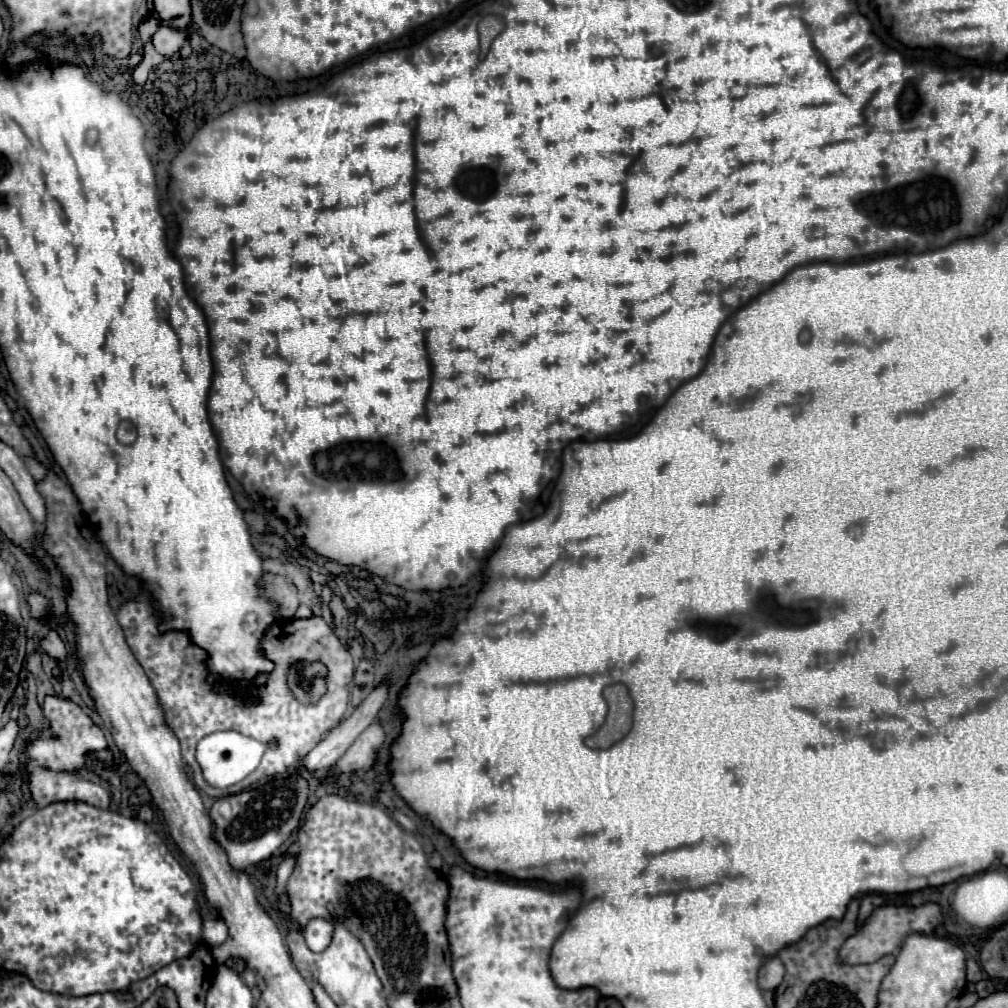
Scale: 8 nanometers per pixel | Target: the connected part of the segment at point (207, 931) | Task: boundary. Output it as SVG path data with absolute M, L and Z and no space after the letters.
M206 923L204 925L204 939L210 947L218 947L226 939L226 925L224 923Z

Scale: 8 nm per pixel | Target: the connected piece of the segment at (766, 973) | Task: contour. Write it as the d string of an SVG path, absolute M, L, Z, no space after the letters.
M768 957L758 971L758 985L764 991L774 991L784 979L784 965L778 957Z

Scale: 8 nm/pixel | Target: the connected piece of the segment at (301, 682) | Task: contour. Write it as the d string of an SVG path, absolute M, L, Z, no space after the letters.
M296 663L288 671L288 689L296 701L304 705L314 705L326 693L328 669L324 663Z

